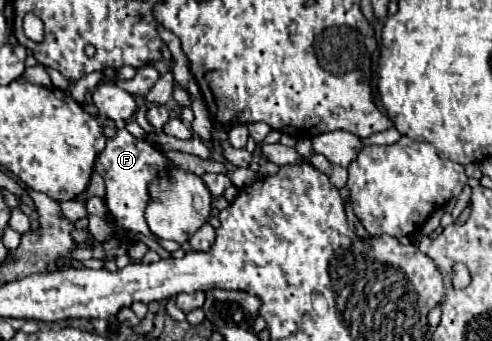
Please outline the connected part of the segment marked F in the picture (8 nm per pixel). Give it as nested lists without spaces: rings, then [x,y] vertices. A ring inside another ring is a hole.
[[[120,128],[116,138],[106,140],[106,148],[98,156],[96,170],[104,178],[106,184],[106,206],[114,218],[114,224],[124,230],[124,234],[134,236],[134,234],[144,234],[148,238],[154,238],[150,234],[146,220],[144,220],[144,208],[148,202],[148,182],[168,166],[166,158],[162,156],[160,150],[150,146],[146,140],[134,138],[126,128]]]

